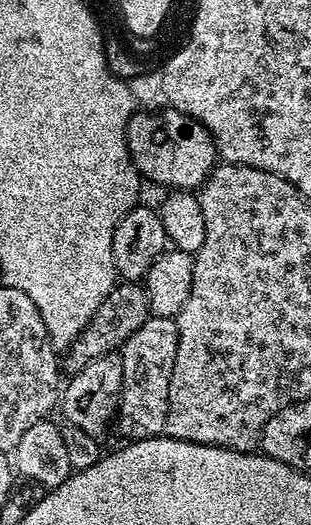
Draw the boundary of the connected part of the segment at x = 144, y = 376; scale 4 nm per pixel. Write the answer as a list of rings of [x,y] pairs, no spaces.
[[[148,315],[147,320],[134,334],[128,338],[121,349],[123,358],[123,389],[119,395],[119,411],[117,413],[117,428],[128,441],[148,440],[150,436],[164,435],[163,427],[169,406],[169,382],[173,374],[173,362],[177,358],[177,342],[179,331],[174,319],[170,316]]]

